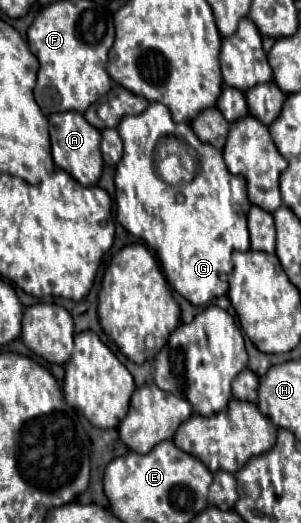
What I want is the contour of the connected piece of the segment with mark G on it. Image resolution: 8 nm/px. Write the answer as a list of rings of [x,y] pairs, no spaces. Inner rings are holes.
[[[151,102],[149,108],[137,116],[125,116],[117,130],[119,130],[119,136],[125,146],[125,154],[123,154],[121,162],[117,164],[117,174],[115,174],[115,186],[117,186],[115,202],[117,202],[119,224],[133,236],[141,238],[155,252],[169,284],[191,304],[203,306],[209,300],[227,294],[227,286],[229,286],[227,278],[231,272],[231,254],[235,250],[239,250],[239,252],[249,250],[247,212],[249,212],[251,204],[245,196],[245,180],[241,176],[233,176],[227,170],[221,152],[217,148],[213,148],[211,144],[201,142],[189,124],[173,122],[169,108],[165,108],[165,104],[161,104],[161,102]],[[161,136],[179,136],[197,150],[201,166],[189,184],[169,186],[159,178],[155,164],[153,164],[153,148]]]

